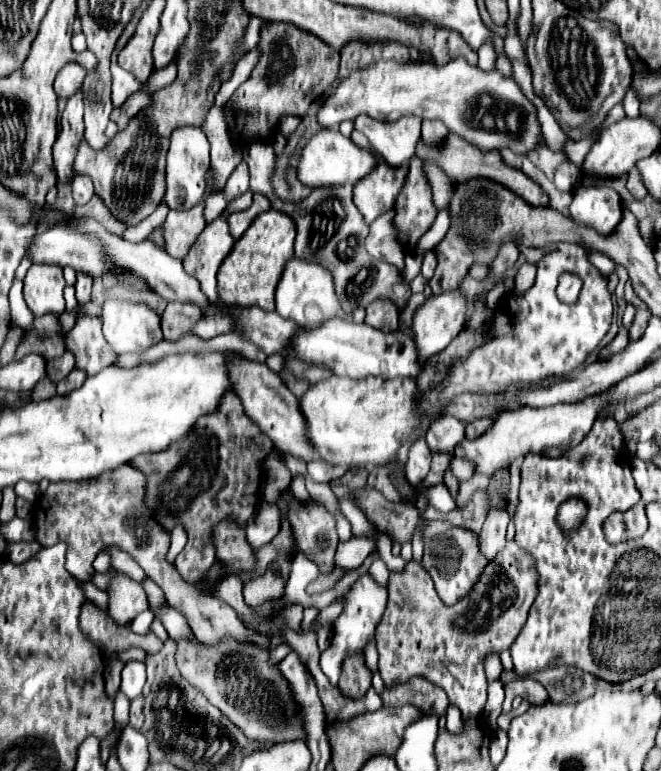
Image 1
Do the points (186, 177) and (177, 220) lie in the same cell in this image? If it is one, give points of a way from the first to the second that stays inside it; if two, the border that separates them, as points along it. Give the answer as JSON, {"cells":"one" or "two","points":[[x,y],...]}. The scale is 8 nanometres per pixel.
{"cells":"two","points":[[170,209],[190,210],[203,201]]}

